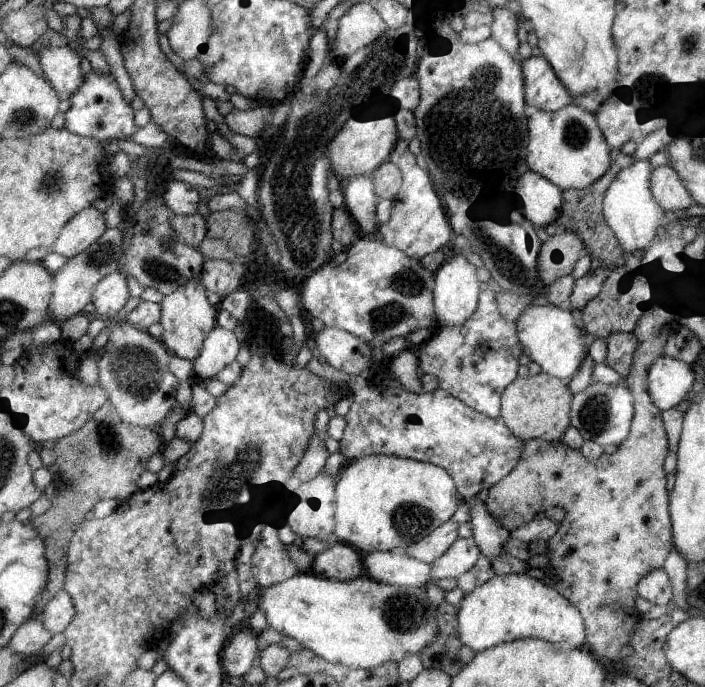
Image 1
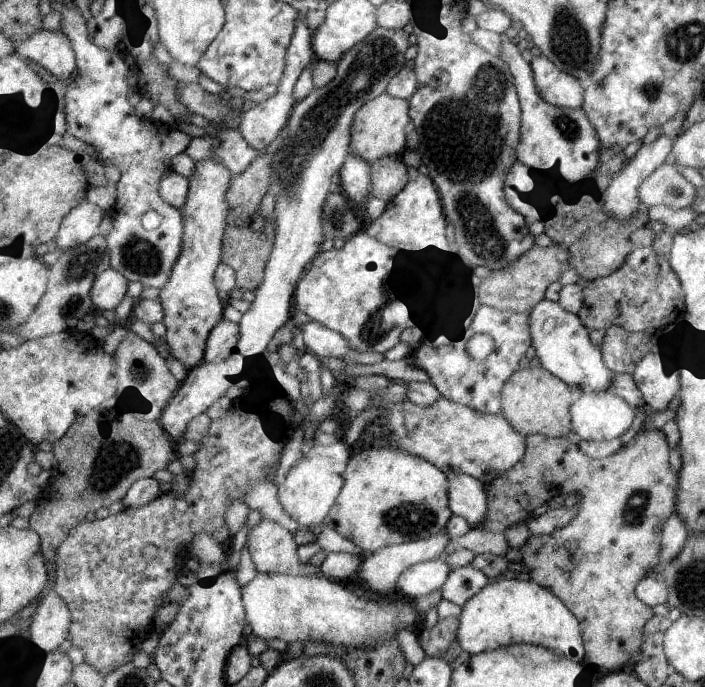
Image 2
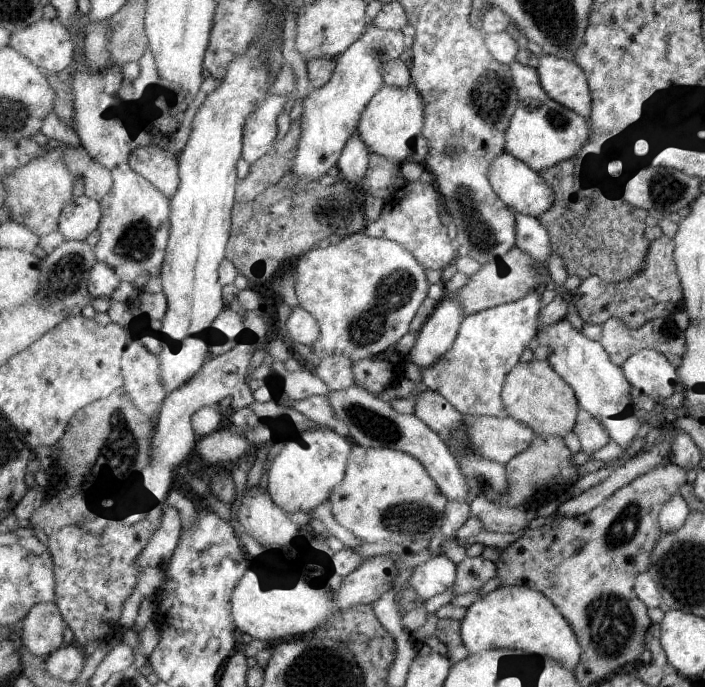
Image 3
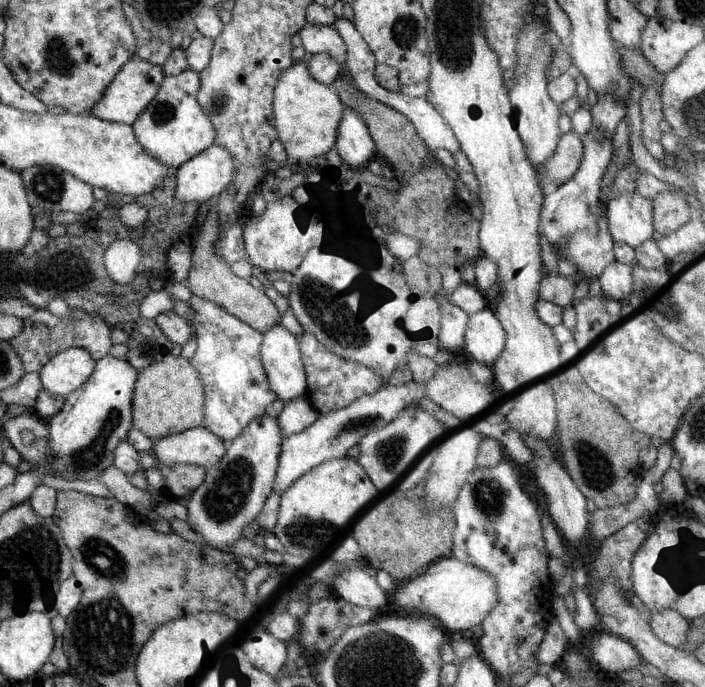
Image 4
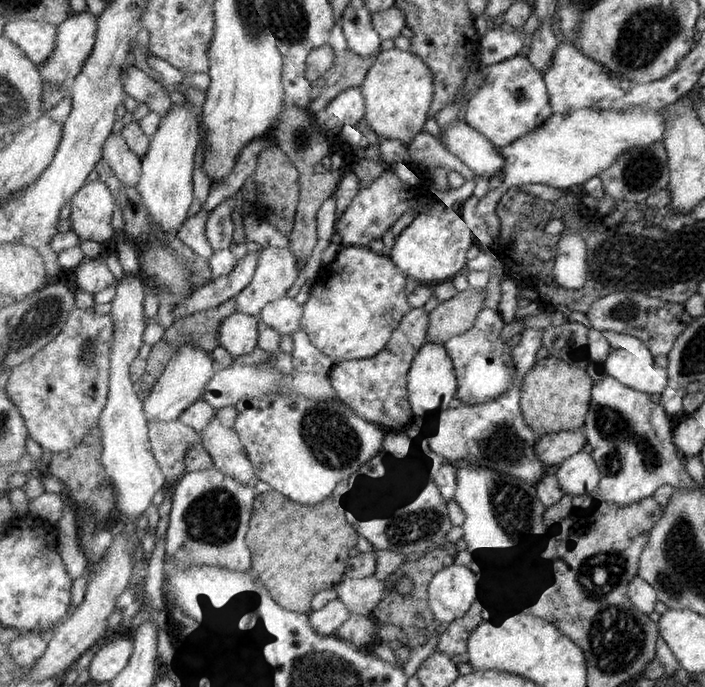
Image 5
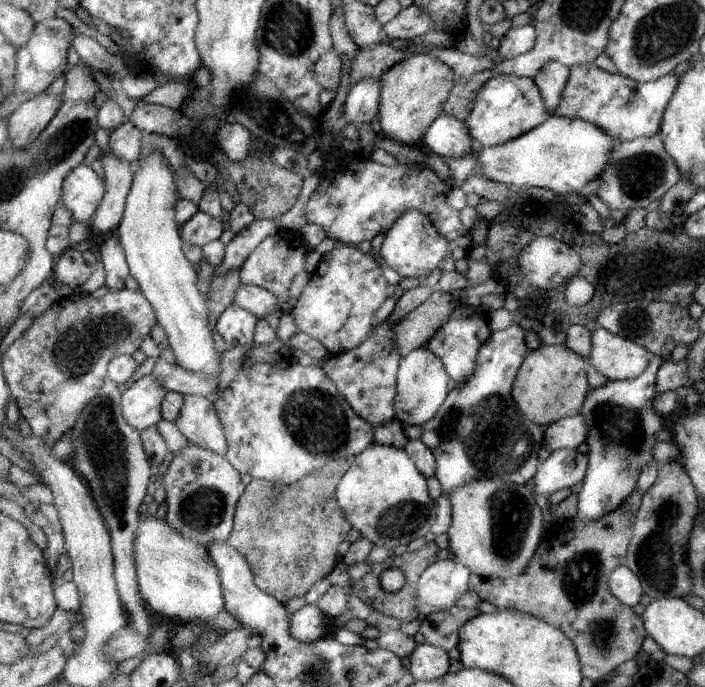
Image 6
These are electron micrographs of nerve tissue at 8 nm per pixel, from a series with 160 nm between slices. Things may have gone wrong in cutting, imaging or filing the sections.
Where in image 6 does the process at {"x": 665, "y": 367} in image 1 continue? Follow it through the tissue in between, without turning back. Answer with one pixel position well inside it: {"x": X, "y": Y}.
{"x": 618, "y": 359}

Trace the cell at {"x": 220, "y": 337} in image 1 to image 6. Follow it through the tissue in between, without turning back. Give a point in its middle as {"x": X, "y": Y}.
{"x": 237, "y": 326}

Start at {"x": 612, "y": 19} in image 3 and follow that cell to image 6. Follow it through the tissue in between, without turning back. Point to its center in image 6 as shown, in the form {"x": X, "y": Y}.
{"x": 661, "y": 24}

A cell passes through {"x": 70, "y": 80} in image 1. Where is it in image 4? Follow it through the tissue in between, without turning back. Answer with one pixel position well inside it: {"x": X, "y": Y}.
{"x": 662, "y": 41}

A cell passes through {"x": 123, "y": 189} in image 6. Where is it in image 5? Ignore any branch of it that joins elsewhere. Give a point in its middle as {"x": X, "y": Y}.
{"x": 128, "y": 167}

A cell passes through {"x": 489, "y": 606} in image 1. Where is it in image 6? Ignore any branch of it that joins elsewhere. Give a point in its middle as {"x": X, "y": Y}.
{"x": 540, "y": 658}

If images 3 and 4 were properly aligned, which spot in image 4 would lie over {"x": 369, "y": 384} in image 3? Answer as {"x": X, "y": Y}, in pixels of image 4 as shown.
{"x": 344, "y": 395}

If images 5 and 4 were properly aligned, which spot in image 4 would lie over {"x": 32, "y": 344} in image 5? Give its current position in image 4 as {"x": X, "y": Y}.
{"x": 672, "y": 324}

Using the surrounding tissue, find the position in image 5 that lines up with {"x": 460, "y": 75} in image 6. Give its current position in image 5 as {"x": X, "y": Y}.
{"x": 451, "y": 66}

